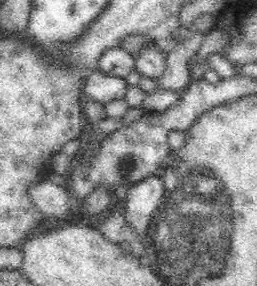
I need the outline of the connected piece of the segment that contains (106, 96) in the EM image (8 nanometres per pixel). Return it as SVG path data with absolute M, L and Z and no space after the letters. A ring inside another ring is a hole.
M92 70L92 74L86 78L86 84L82 88L84 98L92 98L100 104L108 104L114 100L124 100L128 94L128 82L126 78L108 76L100 70Z

